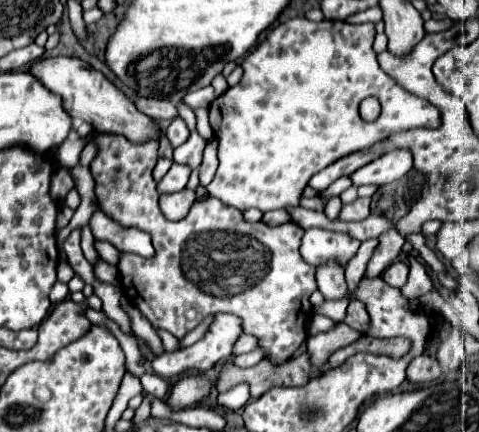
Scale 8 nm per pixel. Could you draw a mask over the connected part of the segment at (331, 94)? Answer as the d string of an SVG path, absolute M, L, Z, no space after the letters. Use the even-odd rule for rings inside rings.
M297 17L297 19L289 19L285 23L281 23L279 27L275 27L273 31L269 31L269 35L265 37L265 41L261 41L259 45L255 45L243 59L241 67L243 67L243 77L235 87L229 87L223 95L219 95L215 101L211 101L209 105L209 123L211 129L215 133L217 145L219 145L219 167L215 173L213 183L207 187L209 195L223 201L225 205L231 205L239 211L245 211L249 207L255 207L259 211L271 211L271 209L285 209L285 207L297 207L303 195L305 185L309 183L309 179L321 171L323 167L331 165L335 159L349 155L351 151L359 151L359 149L367 149L371 147L371 143L377 143L379 139L385 139L387 135L395 133L395 131L405 131L411 127L439 127L441 119L439 119L439 111L437 107L431 107L431 103L427 103L425 99L419 99L407 91L403 91L389 75L385 75L377 63L377 55L373 51L373 39L375 39L375 23L363 23L363 25L351 25L345 21L321 21L321 23L313 23L305 17ZM365 97L379 97L381 101L381 115L375 121L363 121L359 115L359 103Z

